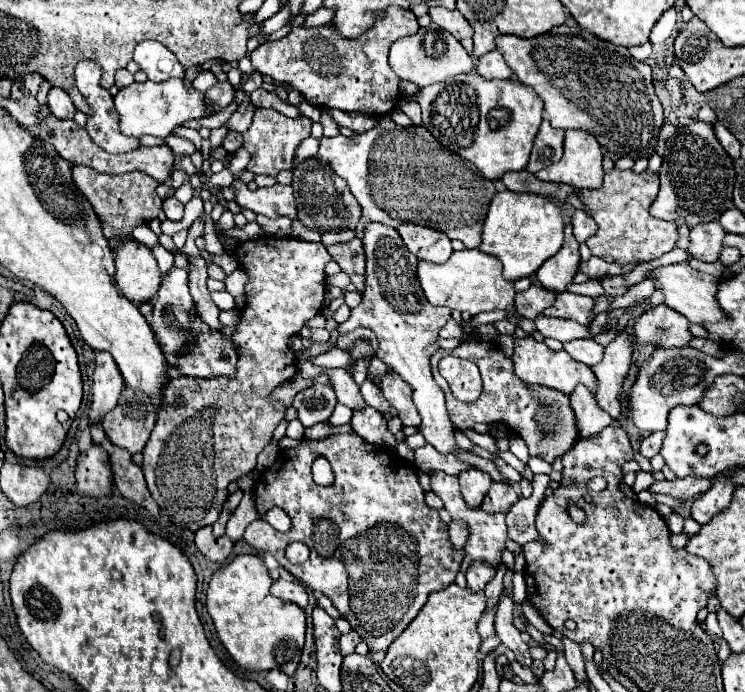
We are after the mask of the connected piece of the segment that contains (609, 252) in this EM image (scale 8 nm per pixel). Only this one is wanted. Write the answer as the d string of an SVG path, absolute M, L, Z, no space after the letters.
M617 168L605 174L605 182L601 188L579 190L581 202L591 208L593 220L599 226L599 230L587 240L591 254L599 258L613 256L613 262L617 266L627 266L661 258L665 252L677 248L675 246L675 242L679 240L677 226L673 222L665 222L649 214L649 206L653 204L657 190L659 190L657 174L649 172L633 174L631 170L617 170Z

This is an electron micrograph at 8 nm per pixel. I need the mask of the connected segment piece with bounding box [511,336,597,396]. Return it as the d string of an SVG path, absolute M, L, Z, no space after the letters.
M525 336L525 338L517 338L515 340L515 352L511 356L513 360L513 368L515 374L525 382L525 384L539 384L539 386L547 386L547 388L555 388L567 396L573 394L573 390L583 384L587 386L591 392L597 390L597 376L593 374L593 370L581 362L575 362L565 350L551 350L547 348L543 342L537 342L533 336Z

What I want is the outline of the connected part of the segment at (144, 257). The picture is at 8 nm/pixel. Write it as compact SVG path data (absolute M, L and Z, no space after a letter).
M125 240L117 248L115 268L115 282L131 302L149 302L161 288L161 272L153 252L135 240Z

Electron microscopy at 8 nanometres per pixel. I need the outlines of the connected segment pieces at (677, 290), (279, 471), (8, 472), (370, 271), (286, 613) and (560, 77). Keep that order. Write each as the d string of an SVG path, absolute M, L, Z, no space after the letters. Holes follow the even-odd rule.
M679 262L679 264L659 268L651 274L647 274L647 278L657 278L657 288L661 288L665 292L665 304L669 308L681 312L683 316L687 316L693 324L709 324L709 322L729 320L729 316L721 310L721 306L717 302L717 288L719 288L717 276L697 272L687 262Z
M333 434L319 442L305 440L299 448L279 450L275 464L267 470L267 474L257 478L253 500L259 516L247 526L243 540L259 552L271 552L281 568L291 572L307 588L325 594L339 610L341 618L345 618L367 642L369 652L383 654L425 606L427 596L455 582L461 566L461 552L449 546L447 524L439 520L437 510L425 504L423 494L425 492L411 464L391 456L385 448L373 448L371 444L365 444L365 440L361 440L357 434ZM321 454L329 460L335 474L335 482L331 486L319 486L311 476L311 464ZM273 506L279 506L289 514L293 522L289 532L277 532L265 522L263 516ZM295 540L307 544L311 550L309 560L299 566L285 558L287 544Z
M5 462L1 468L1 490L19 508L35 504L49 486L49 478L37 466Z
M369 222L363 234L363 248L367 256L367 282L363 300L351 310L351 318L339 326L339 334L351 332L359 326L371 328L377 334L379 350L377 358L385 362L393 372L397 372L413 390L413 402L421 414L419 432L429 444L433 444L441 454L457 450L453 440L453 424L445 408L445 394L435 384L429 358L441 348L439 330L451 318L451 310L445 306L431 306L425 296L421 296L421 286L417 284L417 258L407 252L405 242L393 226Z
M237 556L213 574L207 588L207 610L219 640L241 668L255 672L281 670L293 676L305 642L305 612L297 604L271 596L271 584L273 580L259 556Z
M567 18L565 24L529 40L511 34L499 36L497 50L503 52L507 66L517 74L519 82L533 88L543 100L547 118L553 128L585 130L593 134L601 148L609 154L629 156L633 160L649 160L655 154L659 130L663 126L663 106L653 90L651 66L635 60L627 48L599 40L595 34L583 30L573 18Z

